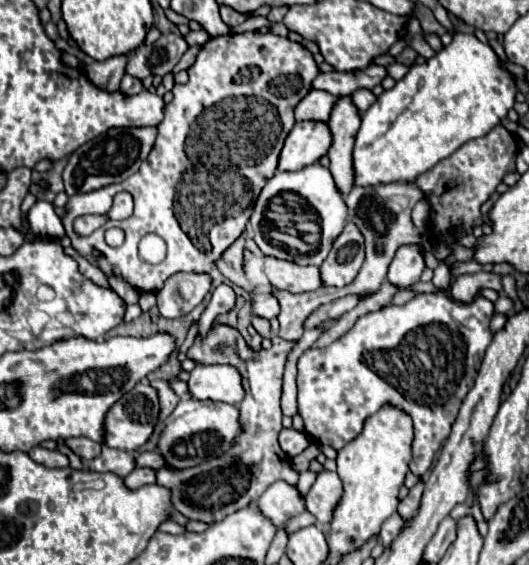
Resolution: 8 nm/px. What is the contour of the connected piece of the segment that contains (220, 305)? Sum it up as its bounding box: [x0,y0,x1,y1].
[199,285,236,333]

